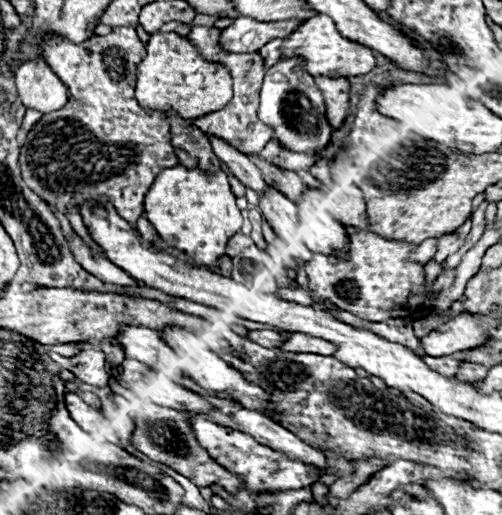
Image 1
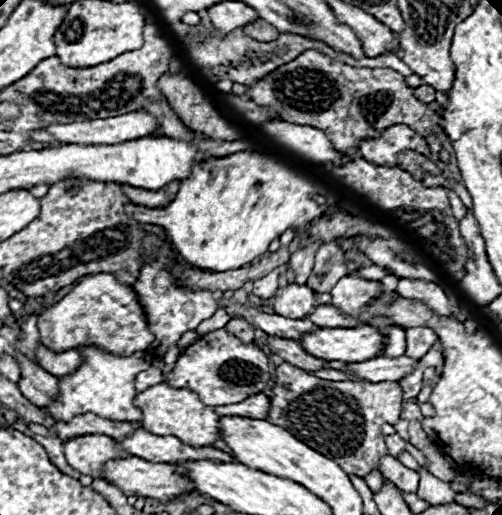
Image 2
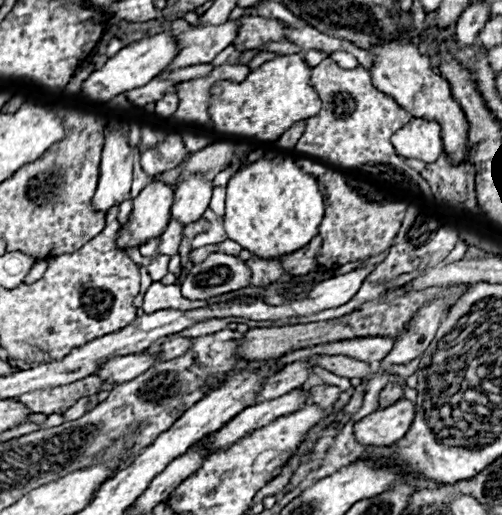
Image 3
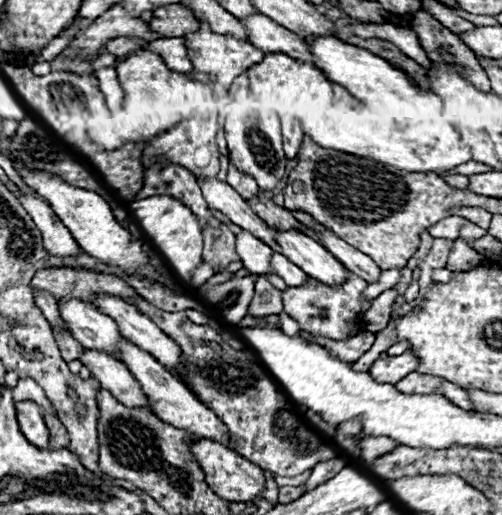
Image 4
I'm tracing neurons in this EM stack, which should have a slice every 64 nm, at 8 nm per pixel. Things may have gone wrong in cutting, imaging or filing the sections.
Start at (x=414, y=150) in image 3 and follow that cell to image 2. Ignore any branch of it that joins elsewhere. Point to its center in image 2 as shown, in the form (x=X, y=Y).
(x=9, y=213)

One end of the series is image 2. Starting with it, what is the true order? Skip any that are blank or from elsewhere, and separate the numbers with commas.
2, 4, 1, 3

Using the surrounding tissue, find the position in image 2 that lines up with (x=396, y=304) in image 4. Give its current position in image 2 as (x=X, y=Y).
(x=427, y=362)

